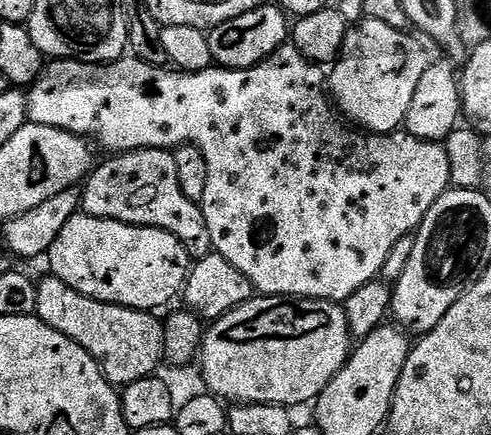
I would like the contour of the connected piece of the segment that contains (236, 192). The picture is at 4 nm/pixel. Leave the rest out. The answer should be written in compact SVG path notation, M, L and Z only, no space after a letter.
M290 43L280 45L273 56L266 57L264 61L259 61L248 69L210 67L188 73L176 71L171 67L150 65L147 61L138 59L127 60L92 63L55 59L44 64L43 72L29 89L27 115L30 124L48 125L75 133L88 142L96 141L103 149L111 149L107 151L112 154L128 153L130 149L174 151L180 145L196 145L201 155L205 155L205 163L209 163L213 197L215 193L215 213L205 212L205 223L209 223L211 248L225 259L229 259L229 263L233 263L233 267L237 267L241 275L245 275L254 283L260 294L273 297L313 297L316 301L340 303L346 301L349 295L353 295L353 291L365 287L365 283L376 280L382 274L385 259L389 259L389 251L393 251L393 243L397 243L397 239L405 235L415 233L425 219L429 207L433 207L433 203L437 203L439 196L452 188L449 155L446 154L442 144L422 141L412 137L406 131L389 134L368 133L355 127L348 127L329 96L329 77L324 66L305 59L305 55L301 55L301 51L297 51Z

